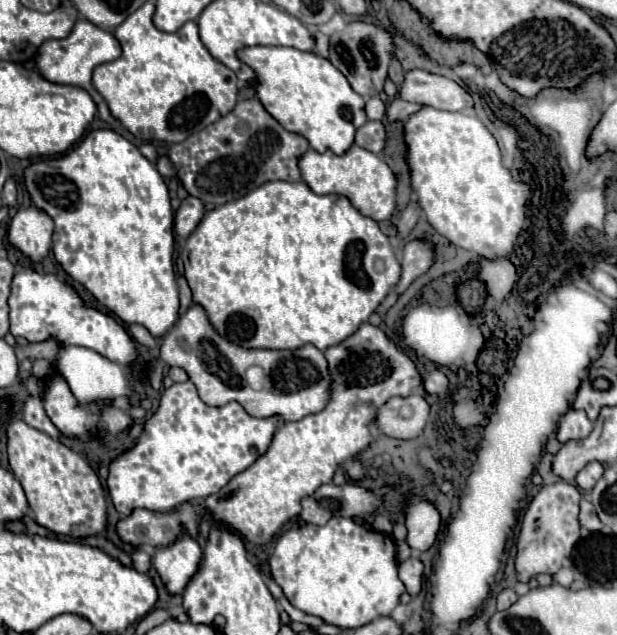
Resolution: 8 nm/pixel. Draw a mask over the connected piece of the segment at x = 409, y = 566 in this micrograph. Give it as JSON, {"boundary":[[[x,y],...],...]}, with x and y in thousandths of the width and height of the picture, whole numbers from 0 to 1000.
{"boundary":[[[666,876],[656,885],[647,888],[647,910],[653,913],[660,932],[666,939],[676,939],[682,932],[682,920],[686,920],[686,888],[679,879]]]}

